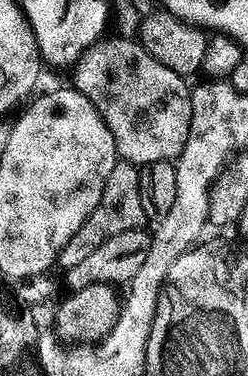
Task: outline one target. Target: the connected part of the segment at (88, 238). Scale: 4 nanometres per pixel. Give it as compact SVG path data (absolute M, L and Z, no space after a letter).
M118 161L114 169L110 169L110 177L106 177L106 185L102 188L102 197L98 200L98 205L94 205L94 213L82 221L82 229L66 241L66 249L62 249L58 260L61 268L67 269L70 265L78 265L82 257L94 253L106 237L115 237L117 233L126 233L127 231L138 231L145 226L146 220L142 213L142 200L138 189L138 177L140 176L140 167L135 163L127 161Z

